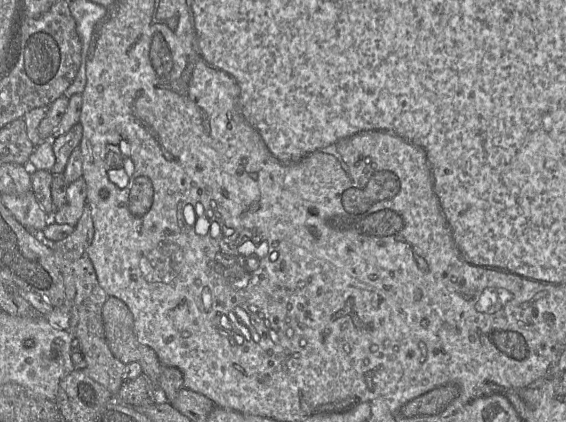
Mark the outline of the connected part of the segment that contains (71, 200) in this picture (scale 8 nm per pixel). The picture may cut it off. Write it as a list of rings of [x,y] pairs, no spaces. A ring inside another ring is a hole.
[[[83,177],[69,184],[65,203],[53,215],[51,221],[57,224],[69,224],[75,227],[86,205],[87,186]]]

